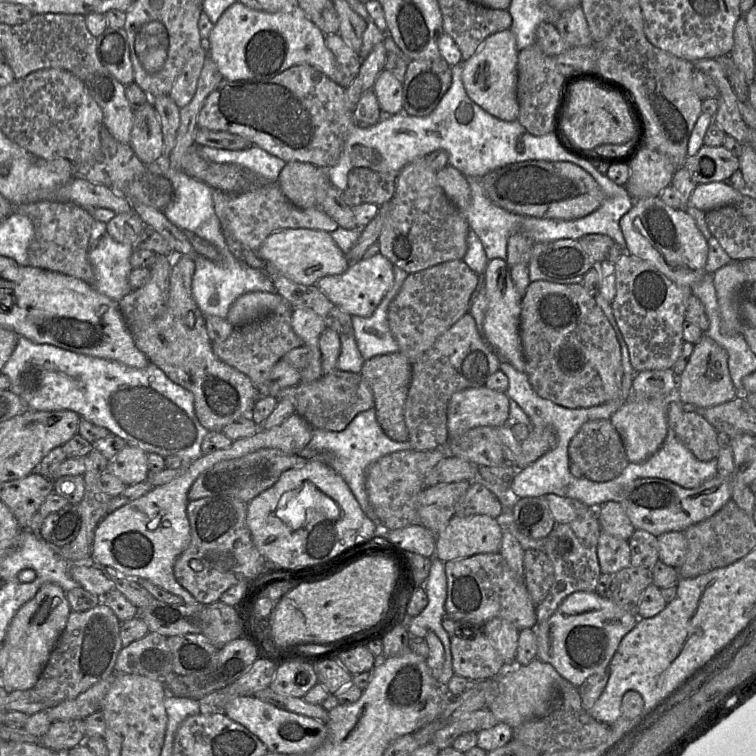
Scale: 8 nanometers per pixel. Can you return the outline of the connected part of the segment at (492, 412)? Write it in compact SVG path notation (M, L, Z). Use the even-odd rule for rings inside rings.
M485 386L454 393L447 407L449 440L478 426L499 427L510 421L510 398Z

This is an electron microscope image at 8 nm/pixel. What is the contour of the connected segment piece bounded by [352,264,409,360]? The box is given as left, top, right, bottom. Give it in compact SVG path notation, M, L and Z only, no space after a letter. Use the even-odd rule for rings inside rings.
M394 264L393 270L395 275L393 288L386 294L375 312L370 317L352 316L353 337L365 360L399 351L398 343L390 330L388 309L409 273Z

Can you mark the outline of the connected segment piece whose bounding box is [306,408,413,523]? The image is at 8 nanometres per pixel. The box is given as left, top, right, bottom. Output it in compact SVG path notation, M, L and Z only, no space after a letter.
M374 408L360 412L342 431L313 428L312 437L306 449L310 452L327 454L324 456L324 462L342 475L363 511L375 523L380 521L371 506L367 492L366 478L369 466L385 455L402 450L413 450L408 440L394 441L385 434L377 420Z

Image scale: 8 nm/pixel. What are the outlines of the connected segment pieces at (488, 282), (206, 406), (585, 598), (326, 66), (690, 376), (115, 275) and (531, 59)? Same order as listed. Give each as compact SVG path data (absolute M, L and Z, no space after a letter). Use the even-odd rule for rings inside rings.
M489 260L483 274L487 297L487 310L482 327L482 335L488 344L496 350L502 360L509 362L517 370L525 372L526 365L520 337L521 299L510 275L510 266L506 260Z
M176 255L173 261L166 303L161 313L147 327L133 330L136 347L143 352L150 363L160 368L174 383L190 391L194 396L194 410L199 422L209 431L221 431L226 425L248 416L258 399L258 391L251 379L236 368L221 361L213 352L205 317L199 310L192 293L192 279L195 273L194 258Z
M573 592L562 601L547 621L536 626L537 658L551 664L562 678L579 687L589 676L607 669L623 637L637 622L637 614L626 611L597 592Z
M239 1L229 6L206 41L207 56L216 64L223 79L229 81L269 78L300 64L313 66L341 84L335 56L325 43L326 34L296 7L290 12L264 12Z
M703 335L702 339L694 345L690 360L679 376L676 398L681 404L707 408L732 401L738 395L730 377L727 352L714 340Z
M95 221L89 240L88 259L94 270L94 280L90 283L98 292L119 302L134 291L129 284L129 275L133 270L130 258L134 252L133 245L116 242L107 232L107 224Z
M536 44L518 53L517 100L519 113L517 121L533 136L551 132L560 98L568 77L562 75L554 56L545 54Z

